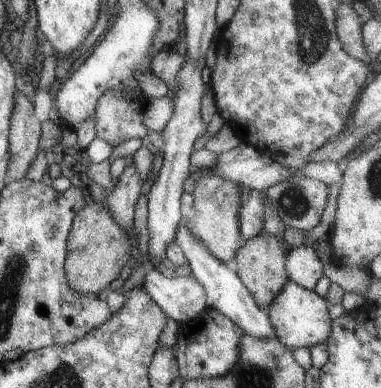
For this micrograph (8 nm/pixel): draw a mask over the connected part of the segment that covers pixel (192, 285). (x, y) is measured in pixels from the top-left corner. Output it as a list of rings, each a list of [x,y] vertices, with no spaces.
[[[157,268],[146,272],[142,287],[162,312],[183,323],[192,320],[205,307],[205,292],[194,278],[184,275],[174,278],[163,276]]]

